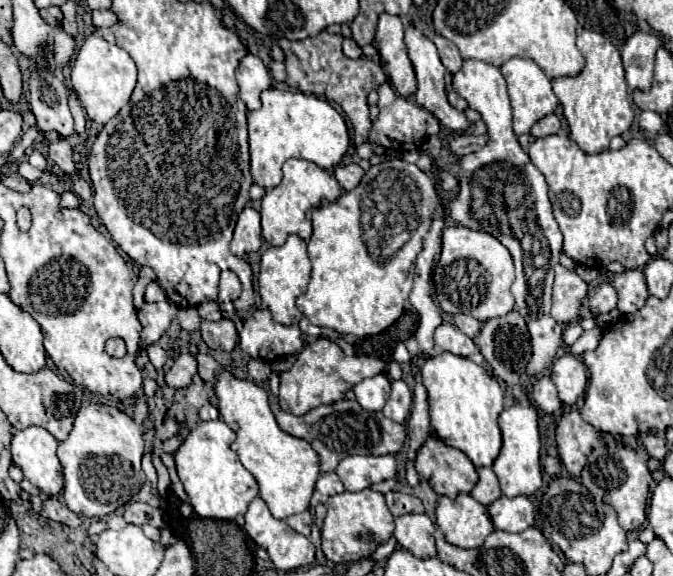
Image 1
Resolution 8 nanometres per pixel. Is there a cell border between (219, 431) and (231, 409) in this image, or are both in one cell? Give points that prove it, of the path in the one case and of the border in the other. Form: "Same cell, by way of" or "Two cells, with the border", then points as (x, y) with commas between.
Two cells, with the border (221, 419), (236, 432), (237, 438), (232, 444), (232, 448), (238, 453), (238, 458), (244, 465), (244, 468), (256, 479), (259, 486), (259, 497)

